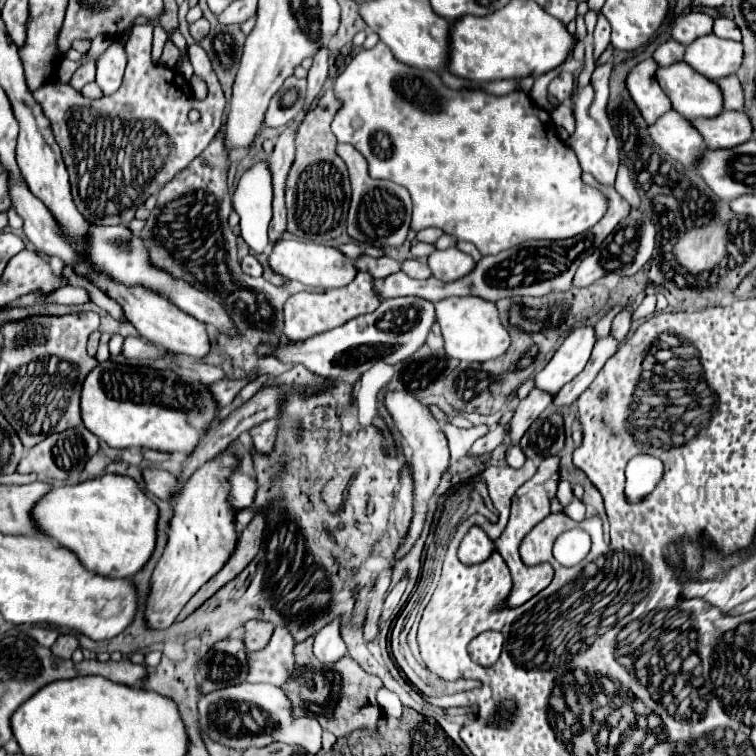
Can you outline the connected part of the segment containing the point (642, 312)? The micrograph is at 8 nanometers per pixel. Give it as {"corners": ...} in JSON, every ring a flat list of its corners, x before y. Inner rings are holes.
{"corners":[[646,295,638,308,632,313,632,321,649,317,656,307,656,295]]}

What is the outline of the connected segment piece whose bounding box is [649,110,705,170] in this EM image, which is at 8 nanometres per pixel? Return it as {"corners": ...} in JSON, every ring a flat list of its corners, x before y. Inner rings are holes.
{"corners":[[669,110,669,114,663,114,651,124,649,136,661,150,665,150,665,154,677,158,683,166,689,166,689,170,693,170,693,162,697,162,701,150,705,150,703,138,697,136,689,120,681,118,675,110]]}

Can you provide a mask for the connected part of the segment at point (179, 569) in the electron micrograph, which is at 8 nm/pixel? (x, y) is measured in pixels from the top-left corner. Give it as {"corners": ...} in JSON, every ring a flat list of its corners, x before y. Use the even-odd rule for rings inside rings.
{"corners":[[233,452,217,456,205,462,205,466,199,468,181,488,173,510,165,552,151,574,151,590,145,600,147,628,169,628,191,596,233,556,237,546,237,532,233,526,235,508,229,504,227,496,231,490,229,480,237,472,237,464,239,458]]}

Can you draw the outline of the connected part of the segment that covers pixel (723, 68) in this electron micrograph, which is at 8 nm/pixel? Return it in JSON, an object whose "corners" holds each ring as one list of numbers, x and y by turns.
{"corners":[[715,34,695,38,685,46,683,60,709,80,735,74,741,66,743,46,735,40,725,40]]}

